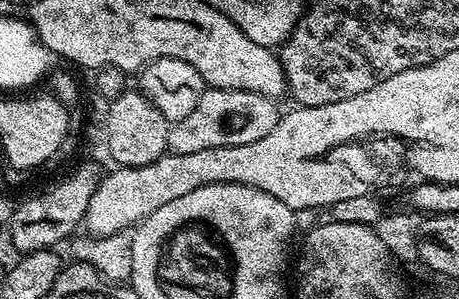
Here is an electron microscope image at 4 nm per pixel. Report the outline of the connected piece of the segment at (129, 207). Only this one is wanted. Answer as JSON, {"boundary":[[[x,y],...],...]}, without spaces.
{"boundary":[[[303,105],[293,108],[293,111],[287,113],[287,111],[279,118],[277,125],[273,126],[273,130],[269,134],[265,135],[258,142],[245,143],[242,146],[223,146],[214,147],[212,149],[197,150],[196,153],[190,154],[175,154],[166,153],[165,155],[157,158],[155,162],[150,162],[147,166],[133,166],[132,168],[125,167],[112,167],[112,172],[102,177],[97,186],[97,190],[93,190],[93,198],[89,198],[89,206],[85,219],[85,228],[92,237],[116,235],[119,232],[127,232],[128,230],[134,229],[141,221],[146,218],[149,214],[153,214],[153,210],[161,210],[161,206],[165,206],[168,202],[176,198],[181,198],[184,194],[192,193],[193,190],[199,189],[203,185],[215,185],[215,184],[241,184],[247,186],[253,186],[255,189],[259,189],[262,192],[272,194],[275,198],[280,199],[295,211],[301,209],[310,208],[315,210],[315,161],[307,155],[307,146],[310,146],[315,141],[315,110],[313,107],[305,107]]]}

